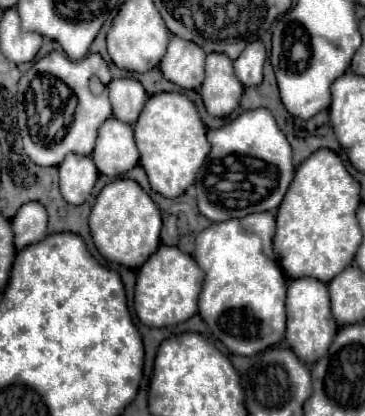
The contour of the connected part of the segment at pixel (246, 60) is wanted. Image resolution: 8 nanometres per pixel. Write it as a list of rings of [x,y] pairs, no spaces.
[[[251,42],[245,46],[245,50],[235,60],[235,74],[239,76],[239,82],[243,86],[261,84],[265,58],[267,58],[267,52],[261,42]]]

